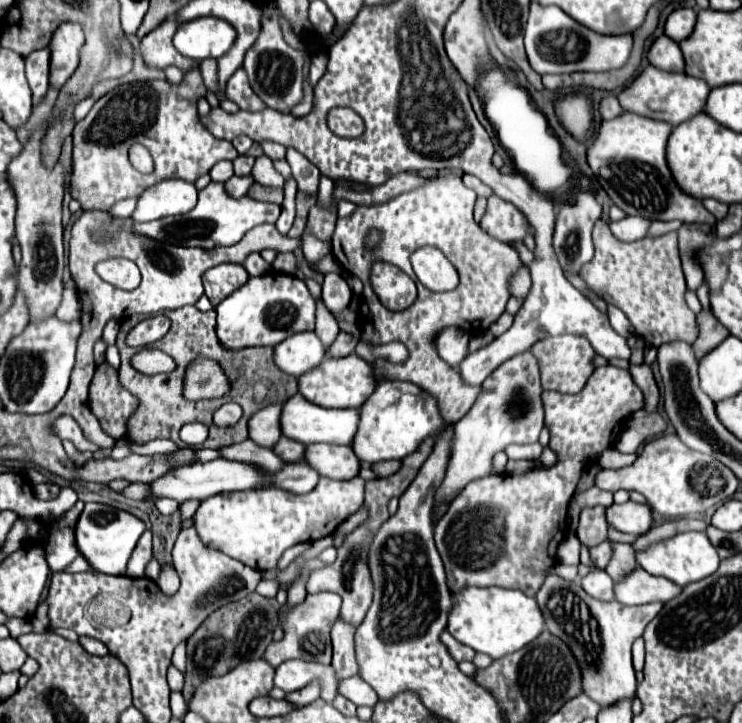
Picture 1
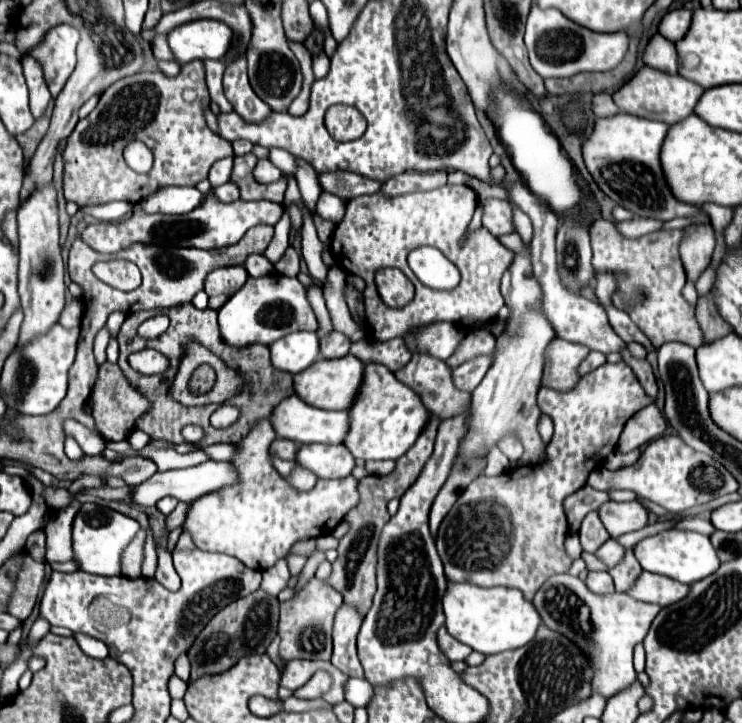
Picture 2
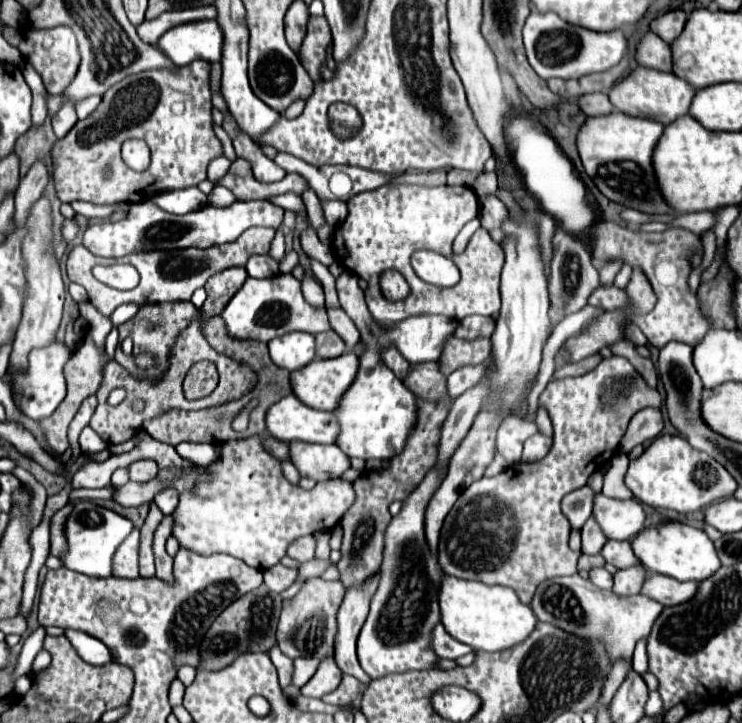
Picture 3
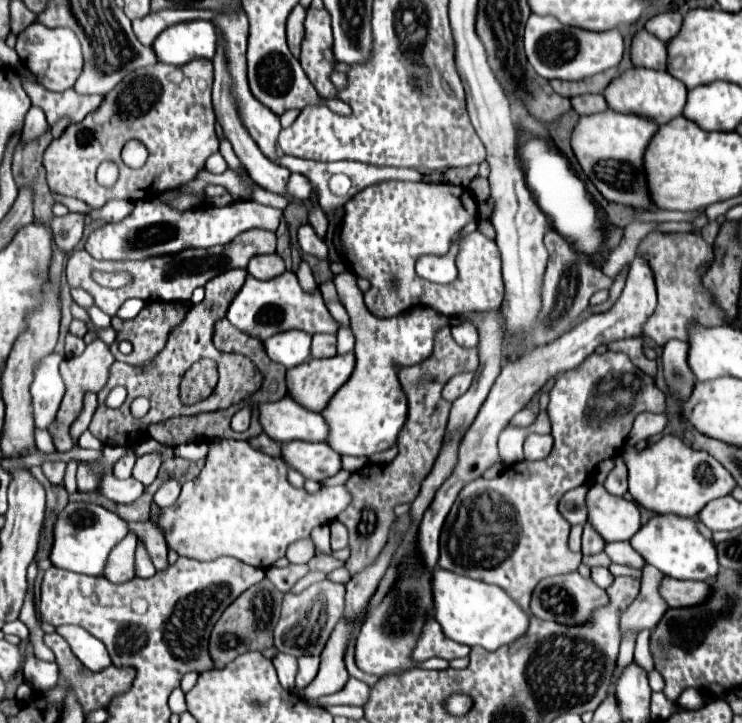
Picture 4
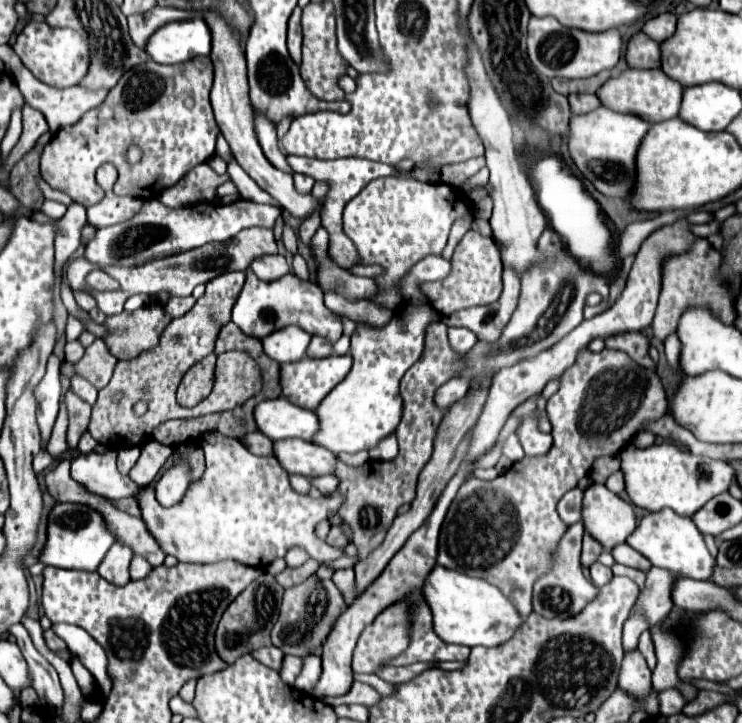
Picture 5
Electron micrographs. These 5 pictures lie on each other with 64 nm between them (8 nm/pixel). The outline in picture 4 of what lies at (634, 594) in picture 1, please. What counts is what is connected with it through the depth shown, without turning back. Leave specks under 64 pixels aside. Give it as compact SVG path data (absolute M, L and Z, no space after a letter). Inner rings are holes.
M664 578L660 586L662 598L672 608L688 608L694 604L700 604L706 600L710 590L708 582L696 582L696 580L676 580L676 578Z

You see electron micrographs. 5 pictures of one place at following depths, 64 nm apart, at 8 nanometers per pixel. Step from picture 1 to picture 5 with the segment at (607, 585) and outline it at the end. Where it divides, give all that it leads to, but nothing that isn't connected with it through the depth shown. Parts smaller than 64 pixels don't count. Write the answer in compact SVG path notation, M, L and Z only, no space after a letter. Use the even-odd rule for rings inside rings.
M596 562L596 564L590 566L590 576L592 576L592 582L594 582L596 586L604 586L604 584L612 578L612 570L610 570L608 566Z

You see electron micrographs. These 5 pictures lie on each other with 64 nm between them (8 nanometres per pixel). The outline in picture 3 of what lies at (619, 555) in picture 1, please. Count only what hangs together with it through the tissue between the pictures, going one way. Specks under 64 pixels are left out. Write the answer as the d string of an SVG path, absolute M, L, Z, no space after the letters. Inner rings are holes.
M634 566L634 568L626 568L614 574L614 586L612 592L616 596L630 596L630 594L638 594L642 588L642 580L646 580L646 570L644 566Z

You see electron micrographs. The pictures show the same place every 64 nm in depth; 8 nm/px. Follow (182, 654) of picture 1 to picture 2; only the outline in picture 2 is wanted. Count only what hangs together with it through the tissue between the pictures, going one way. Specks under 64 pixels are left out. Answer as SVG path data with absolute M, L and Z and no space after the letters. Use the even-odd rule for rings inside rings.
M180 656L180 658L176 660L176 676L182 678L184 682L190 680L190 662L188 662L186 656Z

